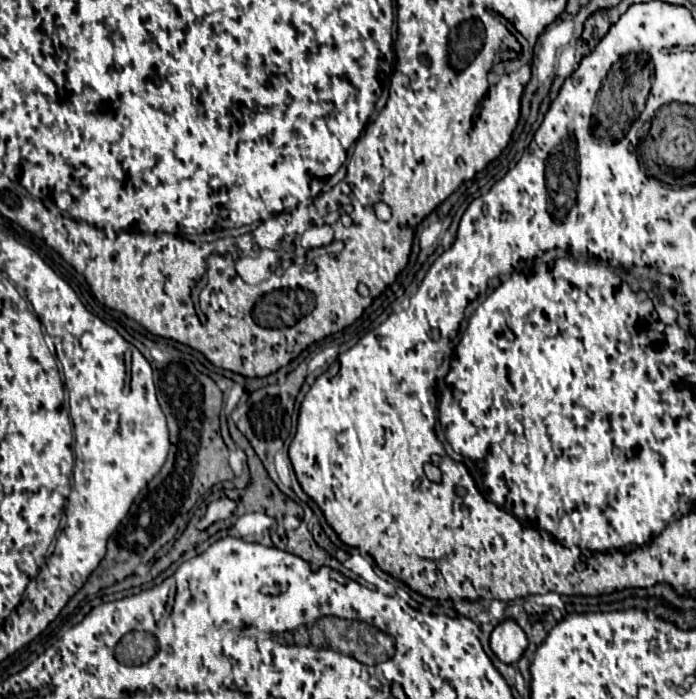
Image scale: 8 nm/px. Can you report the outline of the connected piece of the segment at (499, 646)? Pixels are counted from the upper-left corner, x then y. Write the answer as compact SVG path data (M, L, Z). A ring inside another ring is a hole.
M512 618L500 622L490 634L492 652L506 664L516 664L526 646L528 646L526 634Z

